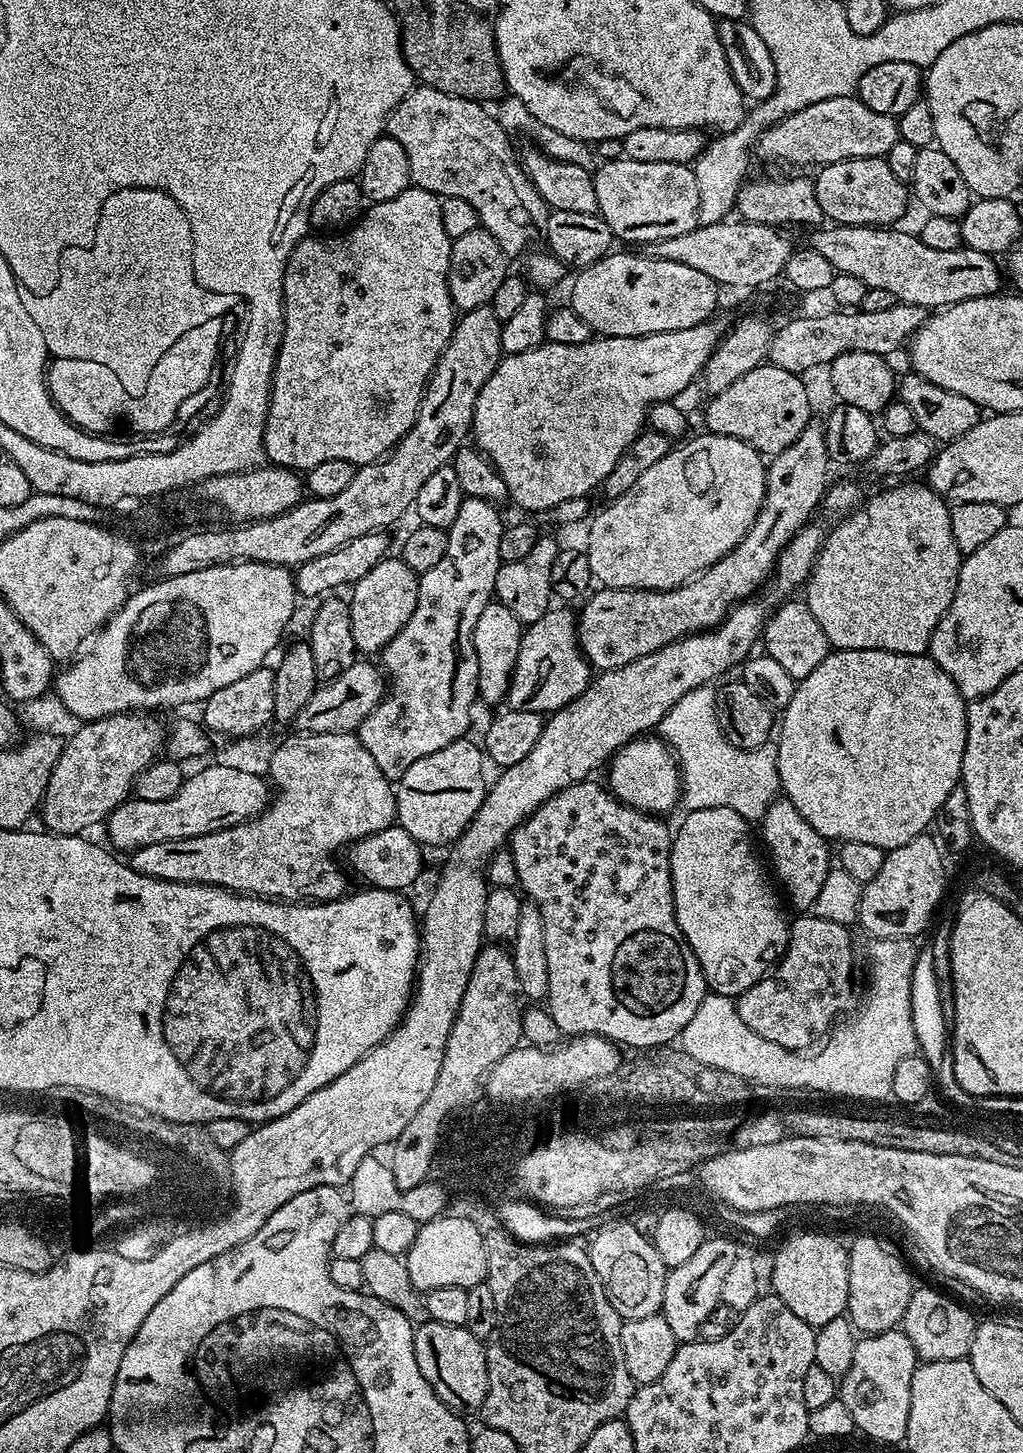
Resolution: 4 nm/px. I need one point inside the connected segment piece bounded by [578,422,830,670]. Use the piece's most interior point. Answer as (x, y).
(617, 626)

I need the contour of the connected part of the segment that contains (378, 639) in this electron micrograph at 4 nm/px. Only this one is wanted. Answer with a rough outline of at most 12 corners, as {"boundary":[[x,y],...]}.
{"boundary":[[385,558],[351,585],[357,653],[379,654],[410,622],[420,576]]}

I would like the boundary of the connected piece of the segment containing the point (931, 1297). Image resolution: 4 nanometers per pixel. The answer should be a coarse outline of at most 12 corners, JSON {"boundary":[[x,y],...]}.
{"boundary":[[917,1287],[902,1330],[921,1361],[963,1360],[977,1317]]}

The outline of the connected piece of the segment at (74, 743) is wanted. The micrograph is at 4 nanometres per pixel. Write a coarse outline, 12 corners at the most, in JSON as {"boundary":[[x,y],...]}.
{"boundary":[[119,712],[63,743],[41,801],[57,836],[129,799],[166,728]]}

